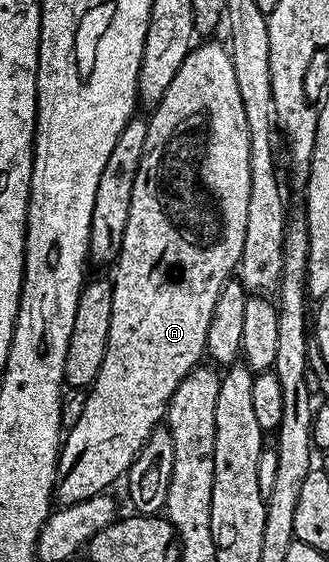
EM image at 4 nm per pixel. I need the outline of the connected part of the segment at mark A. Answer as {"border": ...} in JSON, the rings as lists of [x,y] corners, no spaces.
{"border":[[[204,41],[199,44],[203,46],[196,45],[188,52],[185,64],[181,64],[181,68],[177,68],[177,76],[173,76],[173,84],[165,88],[165,96],[161,96],[159,103],[150,111],[145,152],[141,156],[141,168],[137,168],[137,180],[133,180],[133,200],[129,200],[129,224],[125,224],[125,240],[113,266],[113,316],[109,320],[105,360],[101,364],[101,372],[97,372],[97,380],[89,387],[85,412],[81,412],[77,424],[73,424],[66,431],[59,452],[59,471],[55,477],[53,495],[59,506],[72,506],[81,500],[89,500],[93,496],[110,491],[110,486],[126,475],[137,452],[141,452],[145,440],[149,440],[156,426],[166,419],[167,405],[173,392],[177,392],[177,384],[181,384],[188,372],[200,365],[207,349],[207,333],[209,320],[213,320],[213,304],[217,304],[221,288],[226,282],[232,281],[241,260],[241,252],[245,248],[245,220],[249,217],[249,123],[245,121],[245,104],[241,104],[241,91],[237,88],[237,75],[233,73],[230,49],[224,43],[222,46],[215,41]]]}

